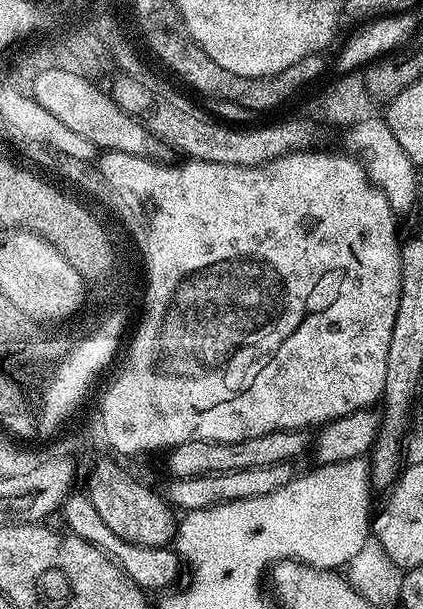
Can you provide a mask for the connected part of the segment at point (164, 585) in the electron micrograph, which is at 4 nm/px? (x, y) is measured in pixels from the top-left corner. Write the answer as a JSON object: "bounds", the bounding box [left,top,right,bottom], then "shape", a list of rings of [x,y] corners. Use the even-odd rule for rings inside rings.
{"bounds":[60,493,183,592],"shape":[[[70,493],[65,500],[65,505],[60,509],[68,533],[87,540],[92,546],[98,546],[117,563],[119,568],[123,568],[123,572],[127,572],[127,576],[131,576],[131,580],[135,580],[140,590],[152,592],[152,590],[166,589],[165,591],[168,591],[170,589],[168,586],[180,576],[181,570],[183,571],[183,559],[176,549],[169,546],[140,546],[123,540],[123,536],[115,536],[115,532],[111,532],[111,528],[107,528],[107,524],[99,520],[99,512],[95,512],[95,504],[91,504],[88,493],[77,493]]]}

